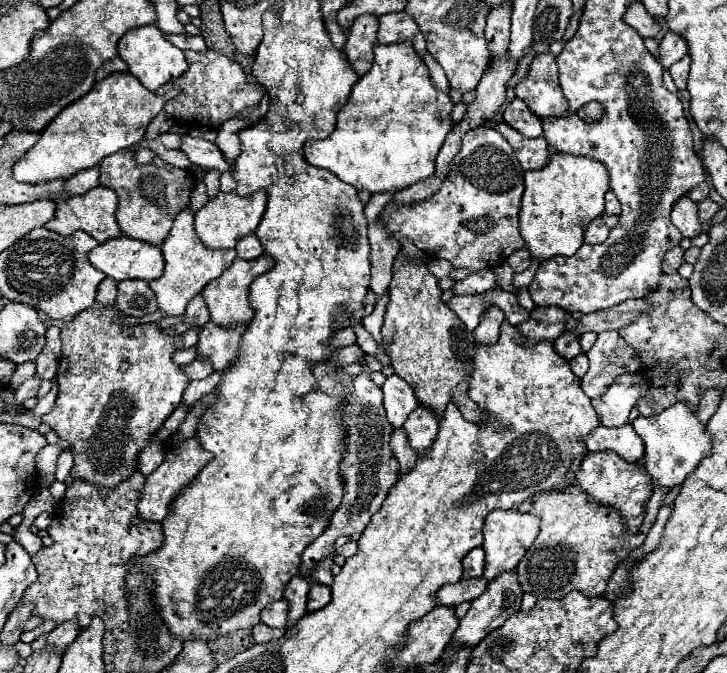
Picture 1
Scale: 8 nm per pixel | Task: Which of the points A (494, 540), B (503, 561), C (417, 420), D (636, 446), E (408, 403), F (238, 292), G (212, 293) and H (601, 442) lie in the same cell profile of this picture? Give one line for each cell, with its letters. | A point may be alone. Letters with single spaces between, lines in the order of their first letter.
A B
C
D H
E
F G

